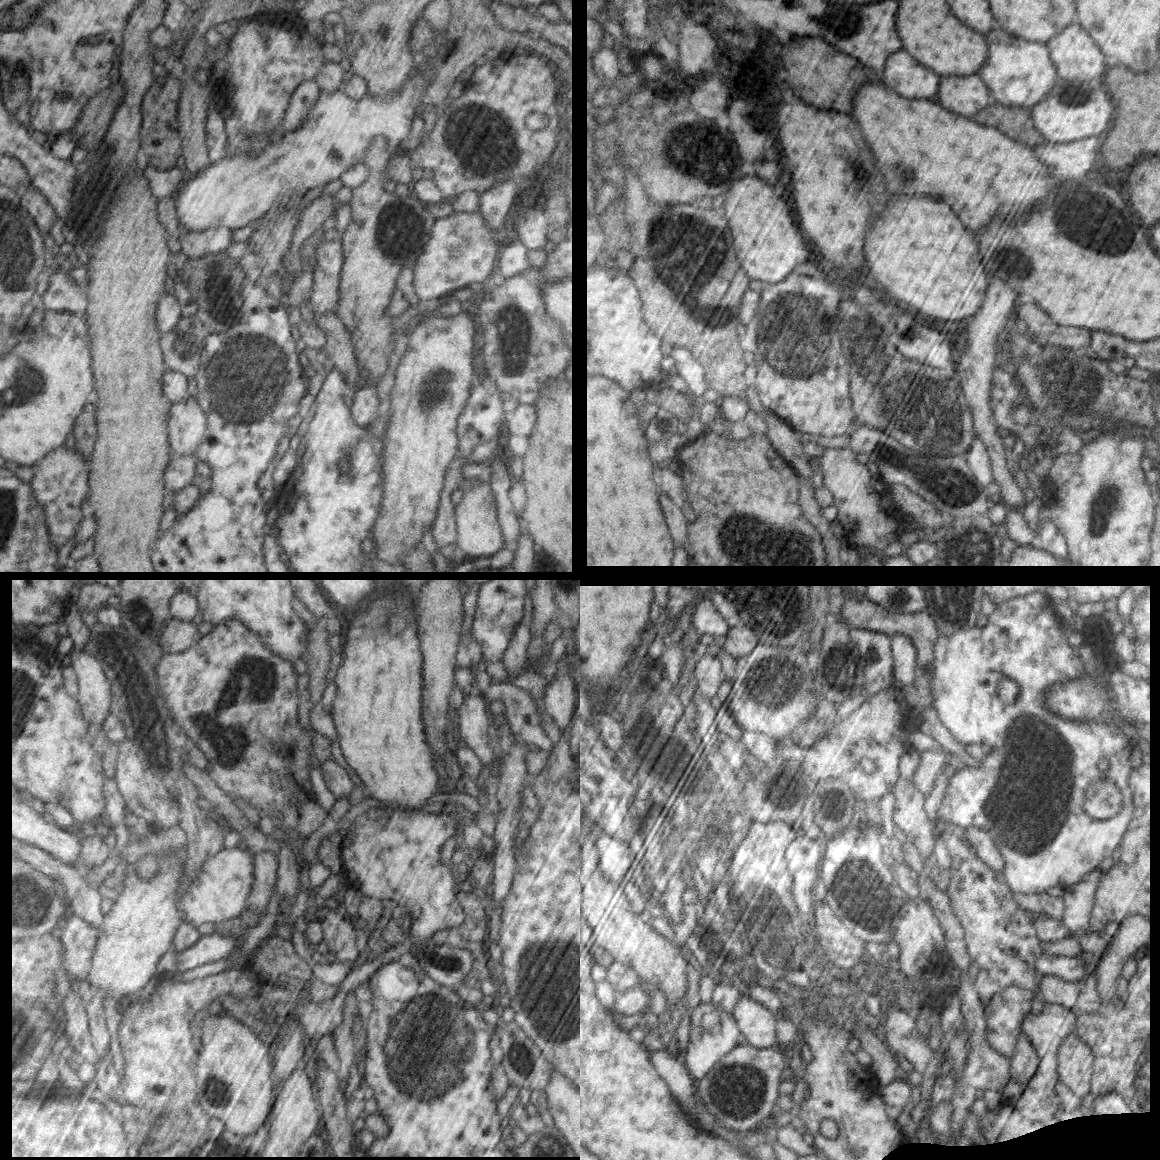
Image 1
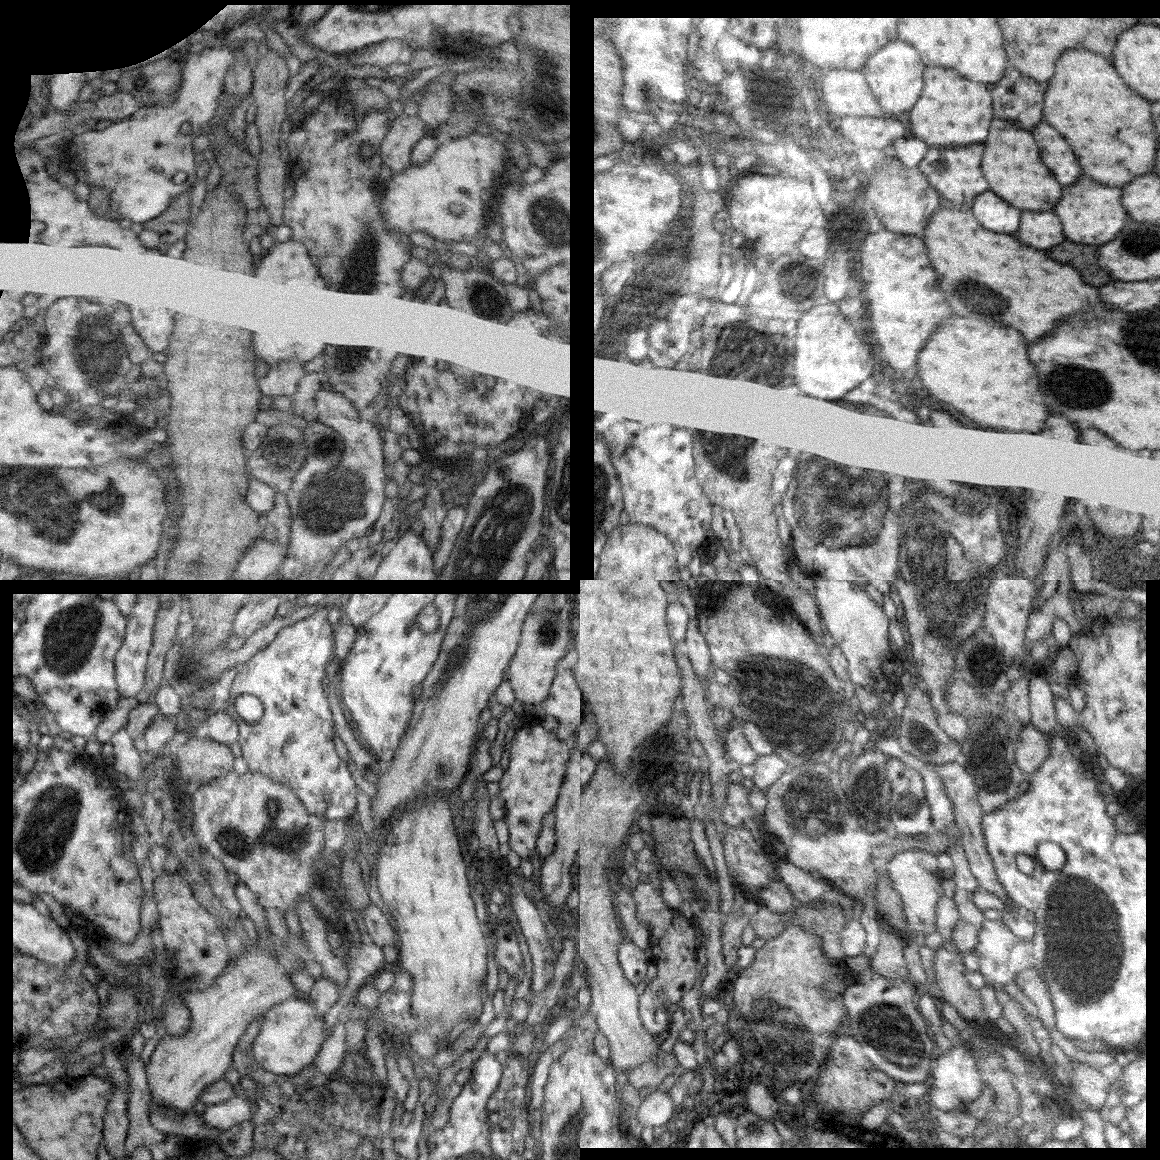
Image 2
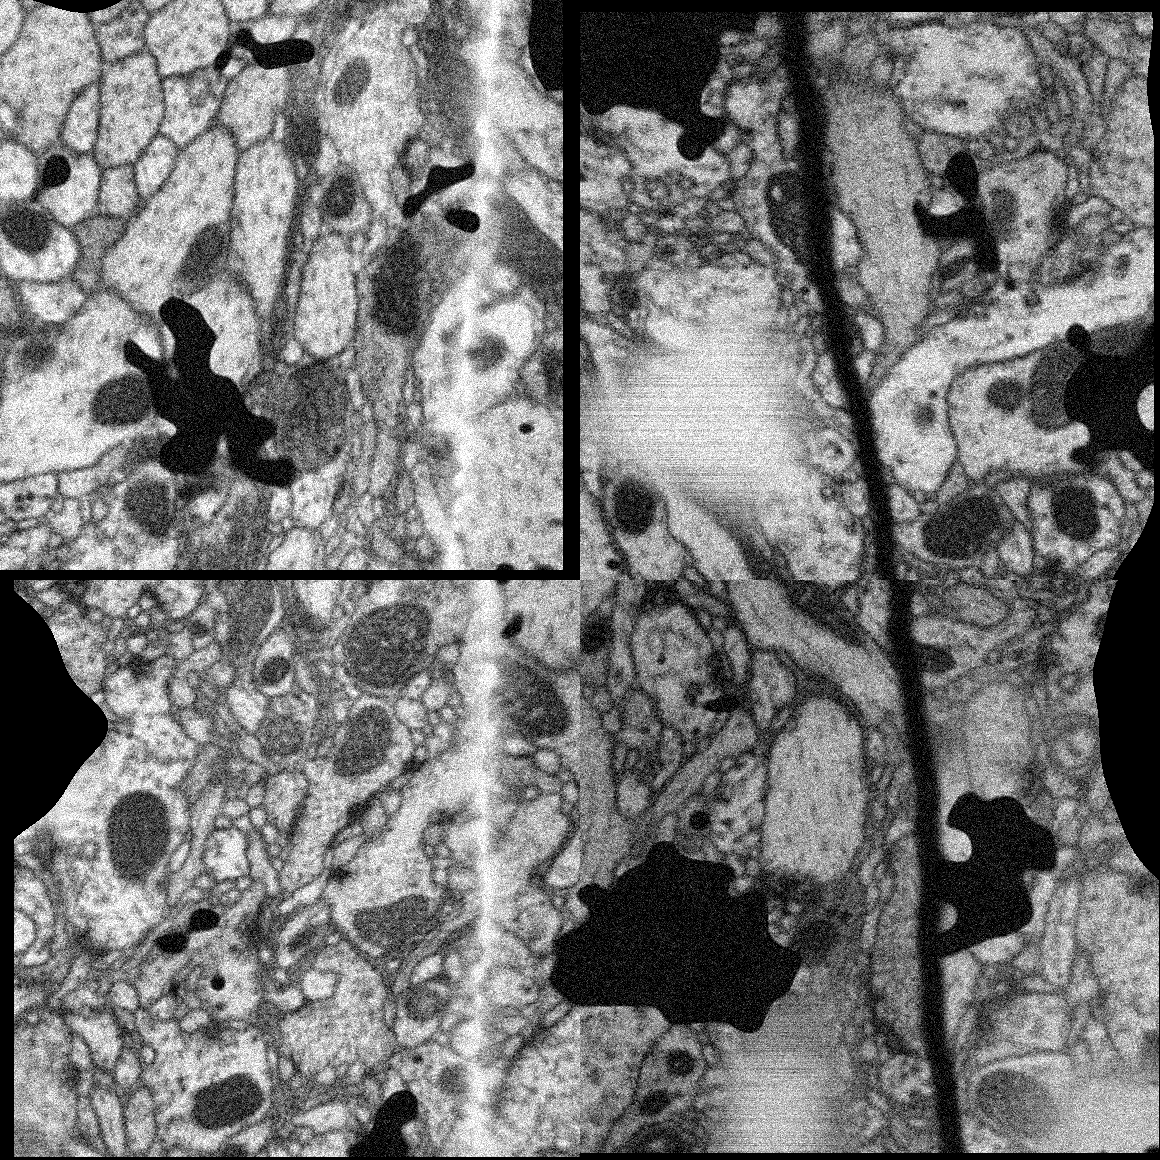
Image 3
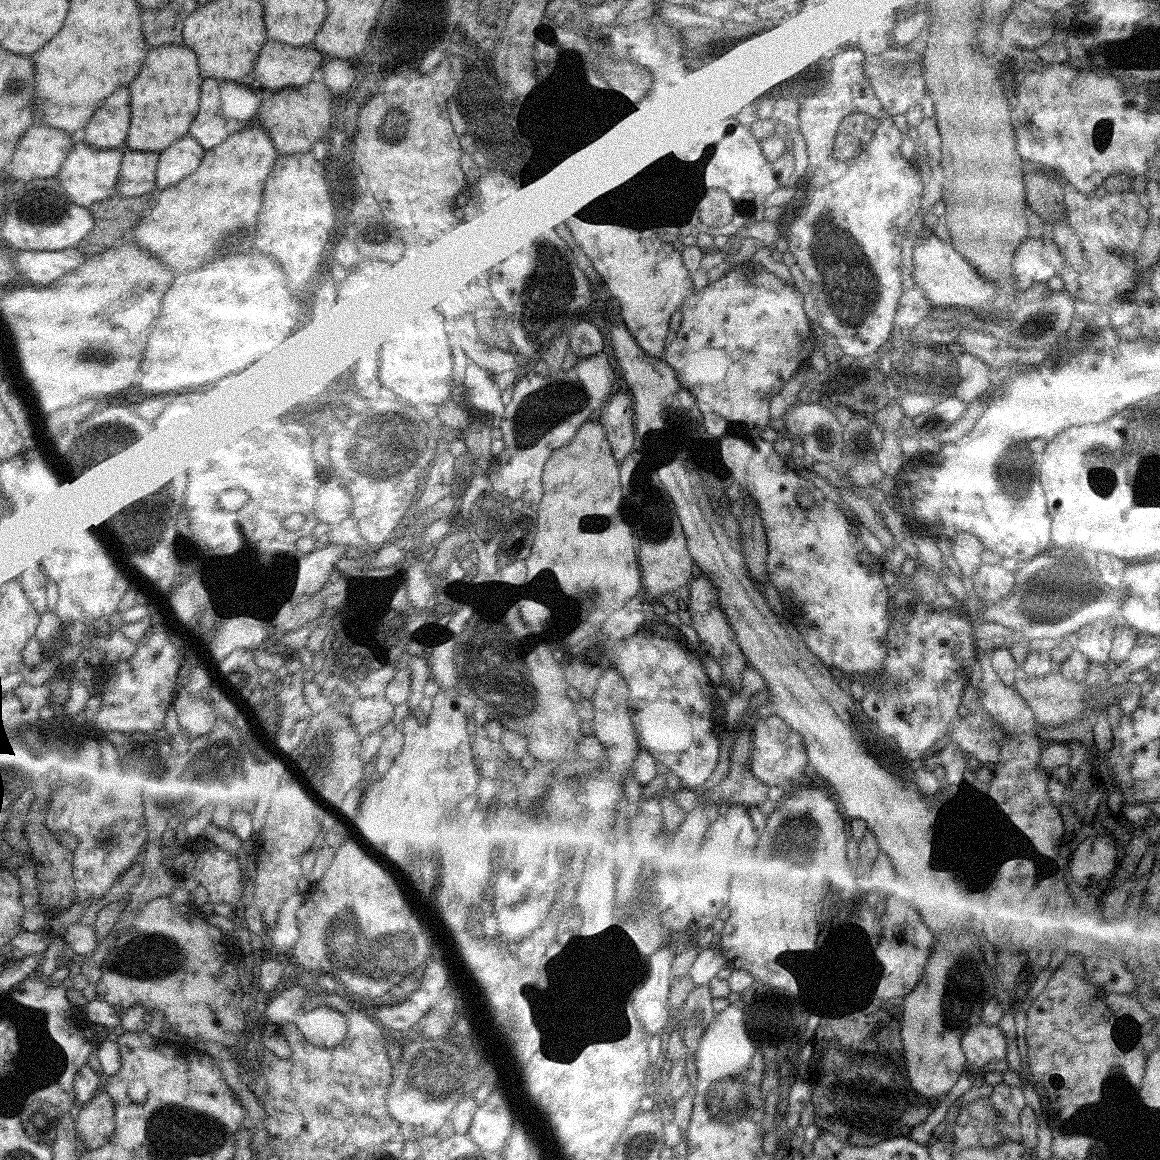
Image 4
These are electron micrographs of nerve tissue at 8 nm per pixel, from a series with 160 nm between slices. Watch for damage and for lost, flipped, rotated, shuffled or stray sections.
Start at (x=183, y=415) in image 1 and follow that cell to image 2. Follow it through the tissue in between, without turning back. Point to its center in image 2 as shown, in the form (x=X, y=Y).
(x=264, y=559)

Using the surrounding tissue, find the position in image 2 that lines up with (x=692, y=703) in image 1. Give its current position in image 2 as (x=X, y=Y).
(x=712, y=825)

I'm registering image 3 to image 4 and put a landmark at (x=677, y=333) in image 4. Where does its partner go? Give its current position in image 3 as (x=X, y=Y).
(x=637, y=305)

